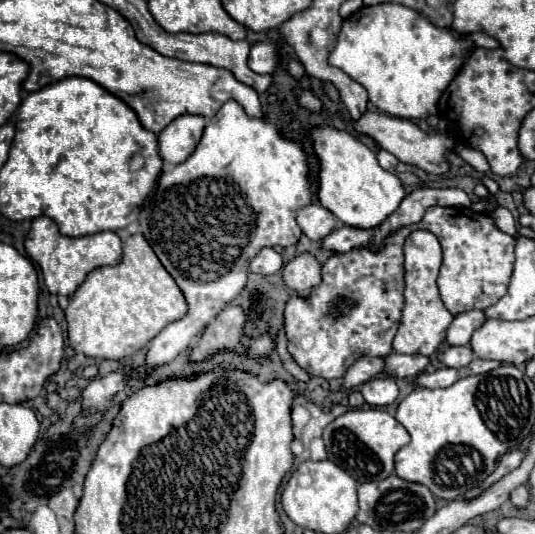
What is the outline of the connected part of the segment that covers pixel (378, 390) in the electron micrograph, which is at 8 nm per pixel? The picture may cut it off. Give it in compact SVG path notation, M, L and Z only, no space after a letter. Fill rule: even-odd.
M377 377L377 379L371 379L367 383L363 383L363 387L359 387L363 399L373 405L373 407L385 407L385 405L391 405L397 395L399 395L399 389L395 385L393 379L387 379L387 377Z

